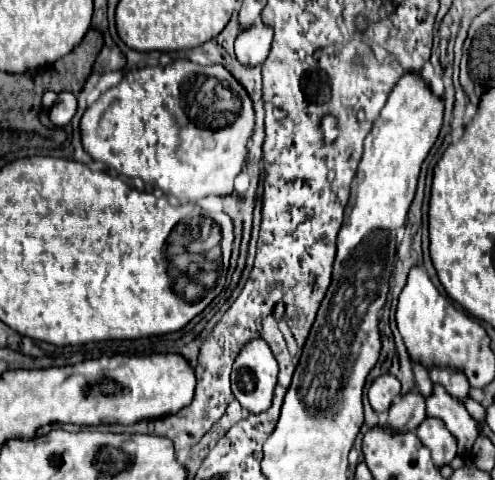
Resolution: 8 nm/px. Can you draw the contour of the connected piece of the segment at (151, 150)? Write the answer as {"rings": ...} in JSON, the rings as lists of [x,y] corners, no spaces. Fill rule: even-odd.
{"rings":[[[176,59],[162,67],[132,69],[124,79],[100,95],[80,119],[84,151],[126,177],[140,177],[180,201],[198,201],[208,195],[230,195],[234,177],[244,169],[246,143],[254,129],[254,109],[244,87],[222,65],[196,65]]]}

